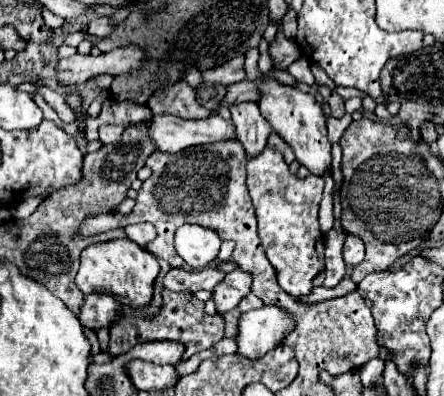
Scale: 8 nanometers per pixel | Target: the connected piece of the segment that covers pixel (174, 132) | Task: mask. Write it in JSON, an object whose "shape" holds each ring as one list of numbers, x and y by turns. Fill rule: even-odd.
{"shape":[[155,114,151,116,147,134,159,152,173,154,189,146,235,138,235,128,219,114,211,114,205,120,179,120,177,116]]}

